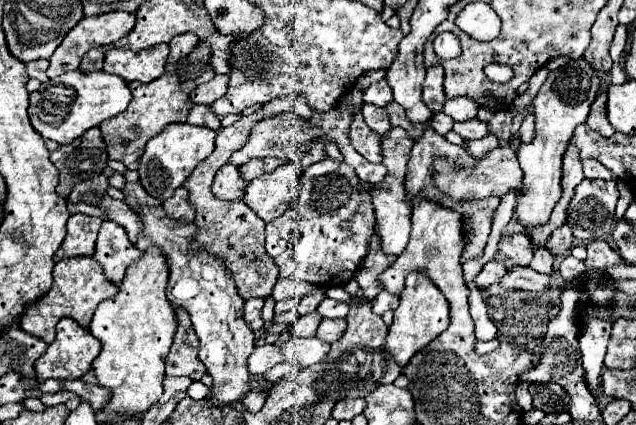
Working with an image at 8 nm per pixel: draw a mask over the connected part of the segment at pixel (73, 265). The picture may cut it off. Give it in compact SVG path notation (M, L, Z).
M94 257L62 259L54 265L54 283L52 283L50 291L44 293L40 299L26 305L26 309L20 317L20 327L26 333L30 333L34 337L40 337L46 343L52 343L56 323L62 317L74 317L82 327L88 327L98 303L108 299L108 297L114 297L116 293L118 293L118 287L104 279L102 267L96 263Z

